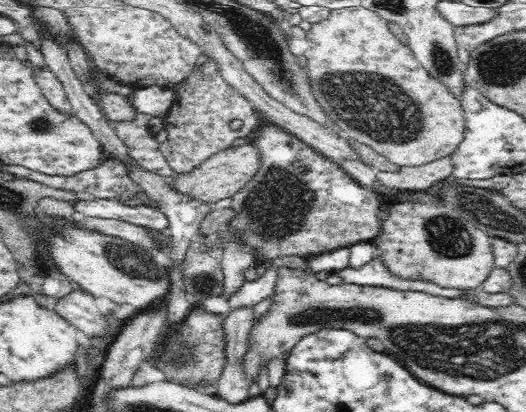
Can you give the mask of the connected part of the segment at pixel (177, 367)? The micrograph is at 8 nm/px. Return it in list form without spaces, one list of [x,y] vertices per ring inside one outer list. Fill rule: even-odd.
[[[200,307],[194,308],[188,313],[186,319],[180,323],[172,324],[161,334],[156,345],[150,364],[164,373],[166,380],[194,389],[203,389],[204,386],[217,387],[223,369],[227,364],[225,331],[223,328],[223,316]]]

